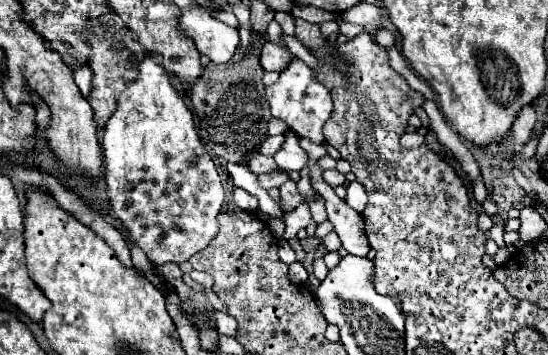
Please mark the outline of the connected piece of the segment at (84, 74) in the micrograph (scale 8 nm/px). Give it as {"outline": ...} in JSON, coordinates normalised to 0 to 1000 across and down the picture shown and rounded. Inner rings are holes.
{"outline":[[[148,186],[148,192],[141,192],[141,203],[137,203],[133,214],[137,214],[137,237],[144,242],[148,265],[151,265],[155,276],[162,276],[166,248],[170,248],[170,237],[166,237],[166,225],[170,225],[170,203],[162,197],[162,186]]]}

